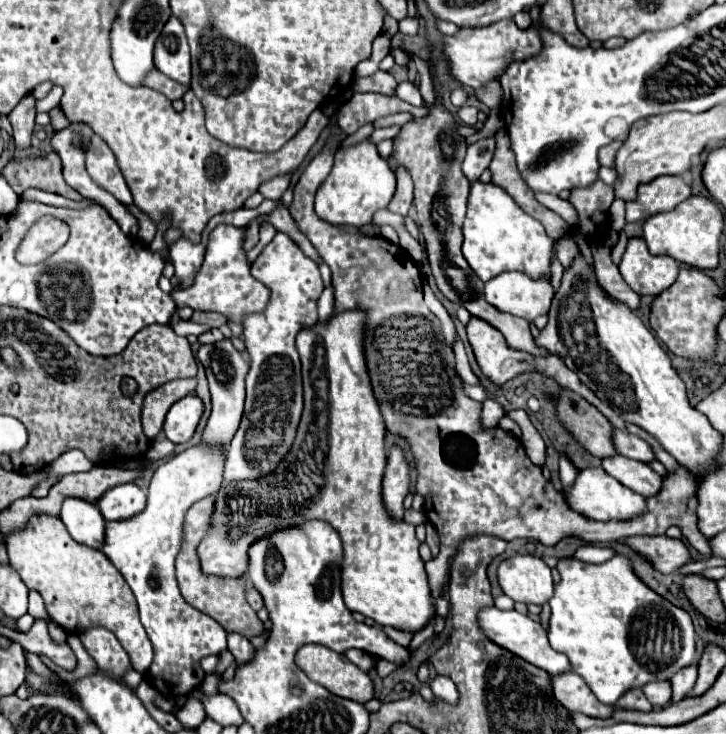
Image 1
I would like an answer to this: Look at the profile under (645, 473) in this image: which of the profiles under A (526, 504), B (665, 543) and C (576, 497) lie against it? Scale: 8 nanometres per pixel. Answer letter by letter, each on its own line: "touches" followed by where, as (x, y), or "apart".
A: touches (657, 491)
B: apart
C: touches (621, 482)

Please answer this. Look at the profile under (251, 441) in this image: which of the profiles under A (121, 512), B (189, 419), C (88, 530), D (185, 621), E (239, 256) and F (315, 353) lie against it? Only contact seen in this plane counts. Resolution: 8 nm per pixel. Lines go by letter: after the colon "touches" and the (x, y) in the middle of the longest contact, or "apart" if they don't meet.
A: apart
B: apart
C: apart
D: touches (224, 463)
E: touches (267, 288)
F: touches (299, 417)

